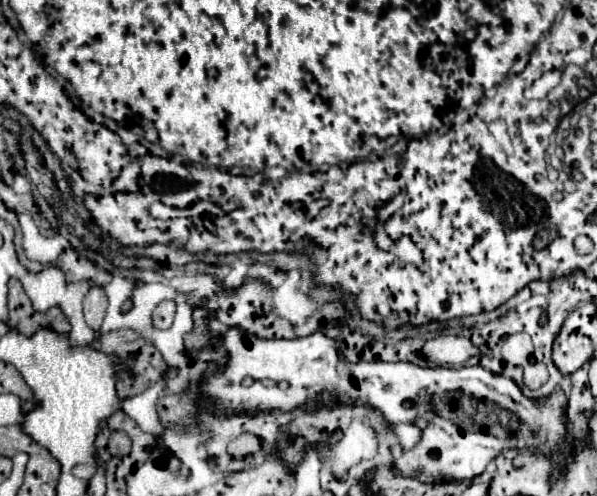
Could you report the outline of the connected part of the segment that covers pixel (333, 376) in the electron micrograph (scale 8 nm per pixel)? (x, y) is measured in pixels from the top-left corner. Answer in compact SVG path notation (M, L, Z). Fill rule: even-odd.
M225 329L219 333L223 339L223 347L231 355L227 367L215 375L209 377L203 383L205 395L217 403L217 409L225 413L237 413L237 411L291 411L295 407L305 407L311 399L323 395L335 395L345 397L347 401L361 401L371 407L377 407L383 411L383 417L387 423L395 425L401 421L413 421L423 429L423 439L409 451L403 451L403 455L395 461L395 469L403 475L415 475L415 469L419 469L425 477L435 475L437 471L445 471L453 479L473 479L475 475L483 473L487 463L491 463L499 451L509 447L531 447L543 453L549 453L557 449L561 441L567 437L567 429L563 423L565 413L565 397L561 393L553 393L549 399L541 403L533 403L527 399L521 389L503 375L493 375L491 371L483 367L461 367L461 369L445 369L445 367L417 367L413 363L349 363L339 349L335 347L335 341L325 337L323 331L311 333L301 339L257 339L255 335L245 335L241 329ZM449 393L461 393L461 399L467 399L467 405L461 401L461 425L455 425L455 419L451 417L451 405L447 401ZM465 443L475 443L475 453L465 449Z

